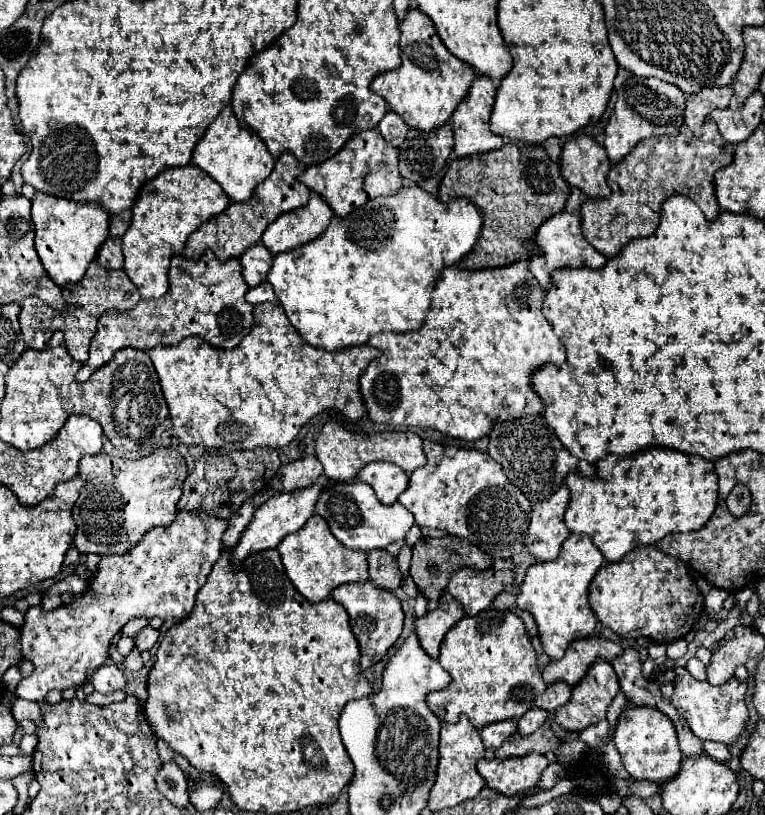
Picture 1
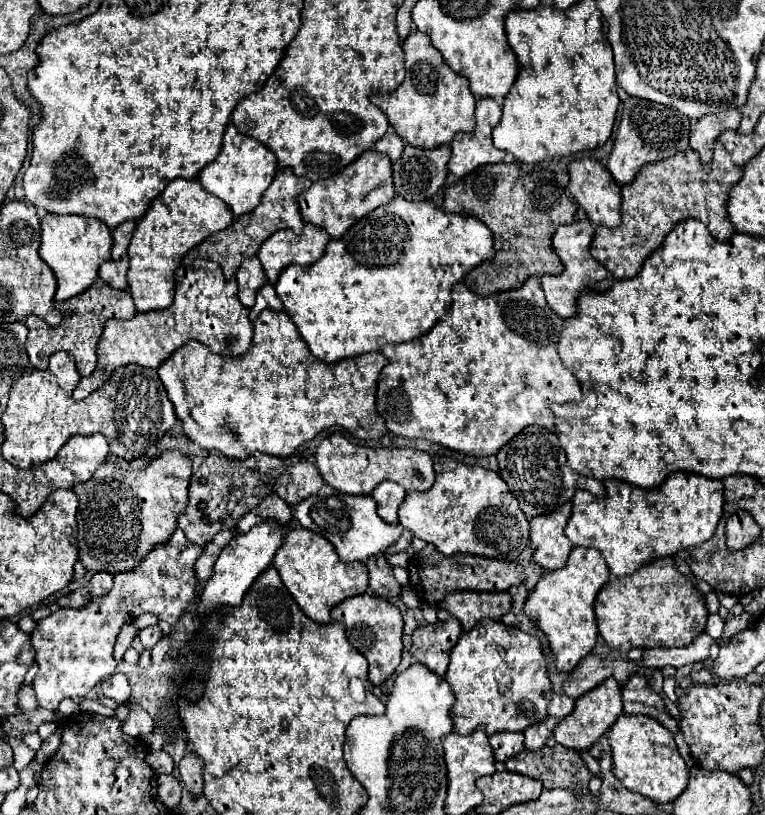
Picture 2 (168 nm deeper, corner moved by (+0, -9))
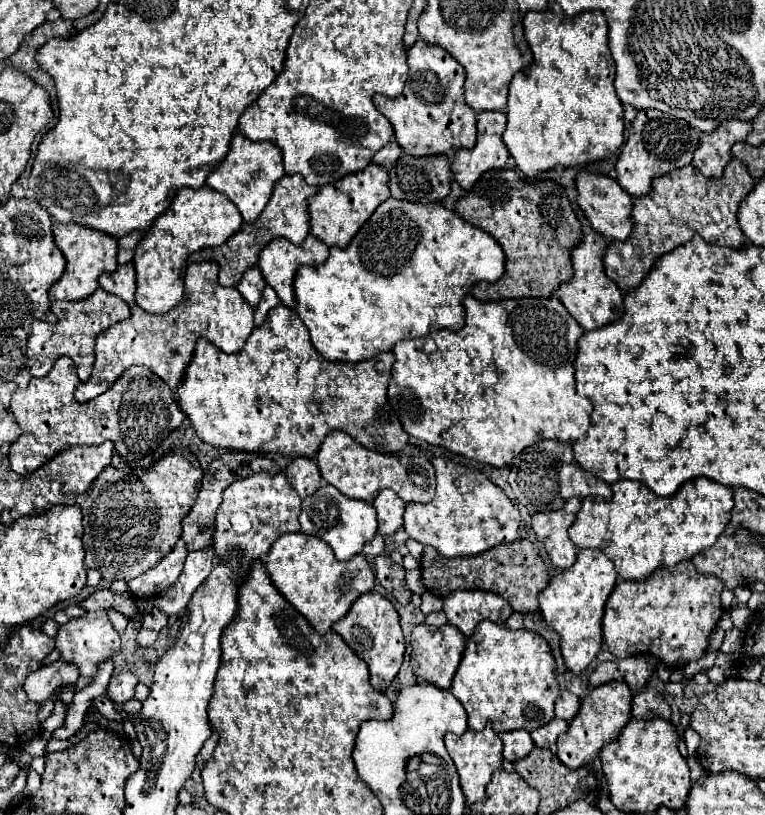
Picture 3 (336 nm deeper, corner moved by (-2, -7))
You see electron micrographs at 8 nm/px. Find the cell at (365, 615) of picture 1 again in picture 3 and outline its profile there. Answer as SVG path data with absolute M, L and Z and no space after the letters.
M366 593L354 601L346 617L334 623L334 631L346 641L346 645L368 665L372 687L384 691L396 677L404 659L404 635L394 605L380 593Z

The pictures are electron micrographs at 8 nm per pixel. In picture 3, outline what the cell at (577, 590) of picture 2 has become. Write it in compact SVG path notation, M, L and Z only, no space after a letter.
M580 549L576 563L552 577L548 587L538 595L540 613L550 629L560 635L562 655L566 667L572 673L582 673L596 659L602 647L602 617L604 605L610 597L614 585L618 581L618 573L614 563L602 553L594 549Z

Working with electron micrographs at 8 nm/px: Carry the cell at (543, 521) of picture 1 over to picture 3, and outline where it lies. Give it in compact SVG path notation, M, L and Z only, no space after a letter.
M574 497L574 501L566 501L562 509L532 513L532 529L538 539L544 543L552 563L560 569L568 569L576 561L576 545L568 537L568 527L576 521L576 513L580 511L582 499Z

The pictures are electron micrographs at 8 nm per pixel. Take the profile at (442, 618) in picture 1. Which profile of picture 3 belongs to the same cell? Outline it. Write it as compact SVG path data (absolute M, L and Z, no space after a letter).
M416 625L412 629L412 671L418 679L424 683L436 685L440 689L450 689L452 677L460 665L462 653L466 649L466 637L454 627L454 625L444 625L444 627L430 627L430 625Z

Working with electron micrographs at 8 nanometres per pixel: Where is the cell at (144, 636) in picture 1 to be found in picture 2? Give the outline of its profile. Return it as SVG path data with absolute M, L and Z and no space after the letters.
M154 625L154 627L146 627L146 629L142 629L142 631L138 633L138 637L140 637L140 641L142 641L142 645L144 645L146 649L152 649L152 647L160 641L162 631L160 631L158 625Z

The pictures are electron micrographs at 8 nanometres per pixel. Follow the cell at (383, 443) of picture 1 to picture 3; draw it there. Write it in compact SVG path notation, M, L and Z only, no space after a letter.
M330 431L318 451L316 461L324 481L334 485L348 499L372 503L382 489L392 489L404 503L428 503L434 499L436 475L432 463L426 457L382 455L362 447L342 431Z

